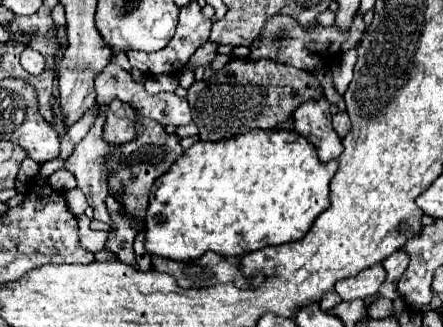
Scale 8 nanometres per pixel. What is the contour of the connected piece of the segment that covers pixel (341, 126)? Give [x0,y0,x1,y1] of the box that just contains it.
[333,111,351,139]

